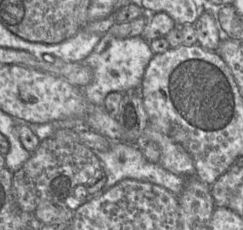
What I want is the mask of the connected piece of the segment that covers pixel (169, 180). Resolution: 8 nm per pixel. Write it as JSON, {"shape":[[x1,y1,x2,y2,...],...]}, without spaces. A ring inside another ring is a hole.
{"shape":[[110,141,110,149,108,151,101,152,98,150,93,150,93,152,101,162,102,169,106,175,106,183,100,191,94,194,88,194,84,200,78,200,73,195,65,198,63,202,72,211,76,211,82,204,88,201,99,198,111,187,115,186,117,183,124,179,133,179,143,182,150,182,162,186,177,197,184,188,186,177,178,176,167,171,159,163,149,162,144,157,139,147,136,146,136,144,130,144,123,141]]}

